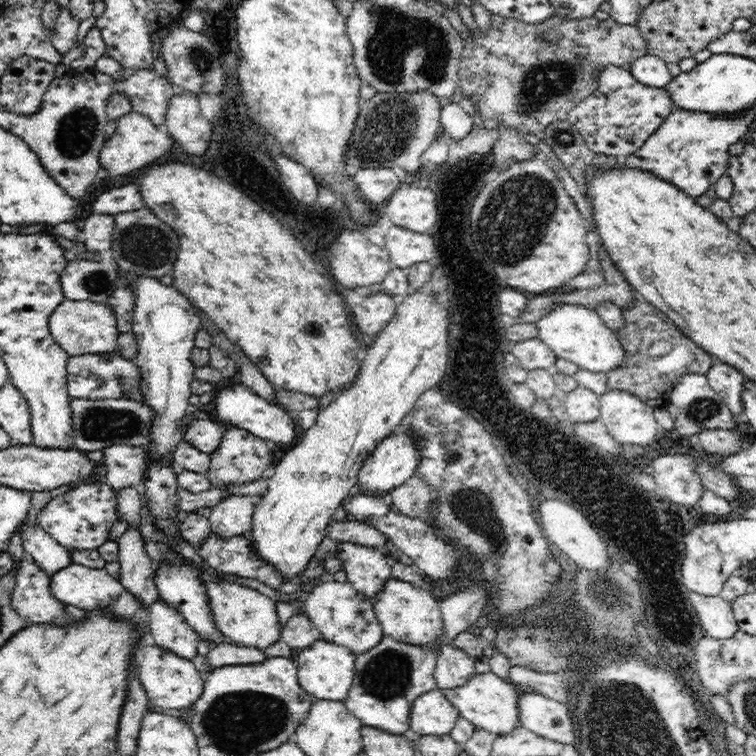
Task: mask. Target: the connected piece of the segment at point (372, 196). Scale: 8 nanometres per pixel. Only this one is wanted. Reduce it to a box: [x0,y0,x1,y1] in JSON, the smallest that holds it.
[352,168,401,204]

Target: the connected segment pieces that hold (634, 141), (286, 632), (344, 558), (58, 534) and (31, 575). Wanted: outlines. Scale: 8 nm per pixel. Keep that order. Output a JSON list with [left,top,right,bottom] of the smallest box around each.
[[567,66,676,159],[281,613,322,649],[335,543,392,597],[38,482,117,551],[11,553,70,626]]

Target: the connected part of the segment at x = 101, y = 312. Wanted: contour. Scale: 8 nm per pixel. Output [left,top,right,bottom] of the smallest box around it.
[48,299,121,357]

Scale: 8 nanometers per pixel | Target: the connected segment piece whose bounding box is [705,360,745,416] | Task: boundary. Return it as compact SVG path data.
M716 360L705 374L710 386L721 394L722 402L728 405L732 415L738 416L743 411L741 399L745 377L734 366L720 360Z

